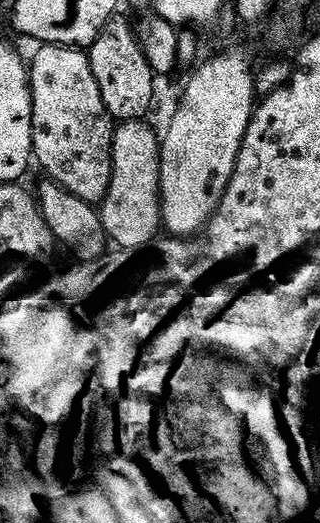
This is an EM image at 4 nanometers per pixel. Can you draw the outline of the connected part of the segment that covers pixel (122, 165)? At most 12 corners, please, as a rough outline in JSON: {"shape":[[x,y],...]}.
{"shape":[[117,122],[100,202],[107,238],[145,250],[162,225],[160,137]]}

